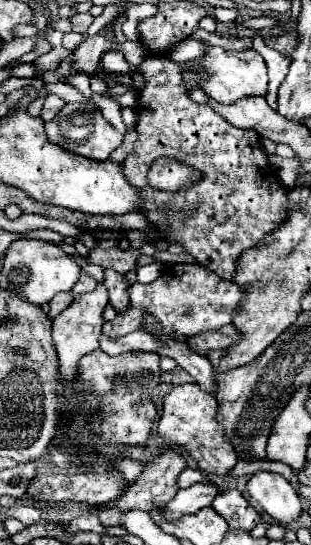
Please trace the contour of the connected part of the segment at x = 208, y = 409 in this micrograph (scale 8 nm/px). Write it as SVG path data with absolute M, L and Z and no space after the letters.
M197 383L177 385L163 401L163 413L157 425L159 435L169 445L185 447L185 451L199 463L205 473L227 473L235 463L237 455L233 443L227 439L223 425L217 421L217 399L215 395L199 389Z

